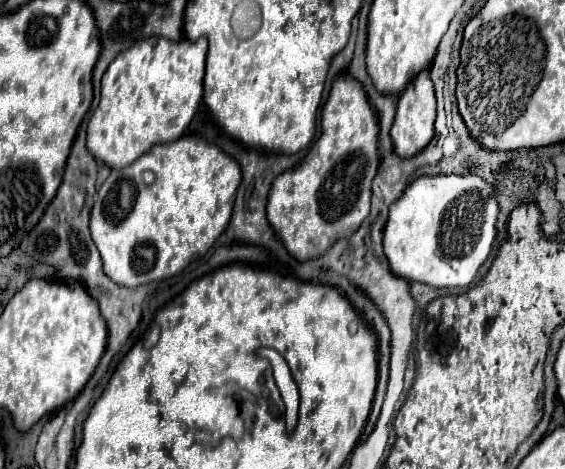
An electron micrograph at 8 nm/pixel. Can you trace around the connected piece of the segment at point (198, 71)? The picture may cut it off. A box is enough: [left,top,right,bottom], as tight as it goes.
[86,36,208,168]

